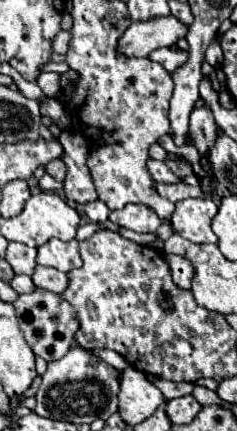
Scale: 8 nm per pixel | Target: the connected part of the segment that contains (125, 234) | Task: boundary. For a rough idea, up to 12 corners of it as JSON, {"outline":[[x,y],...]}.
{"outline":[[120,228],[118,234],[136,244],[150,244],[154,234],[136,234]]}

